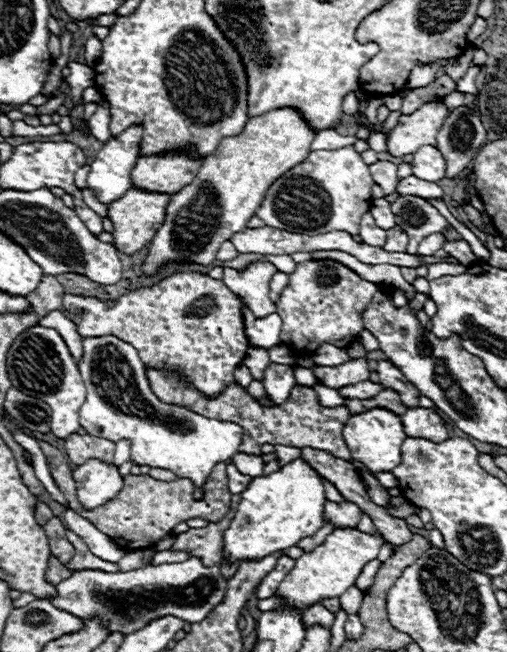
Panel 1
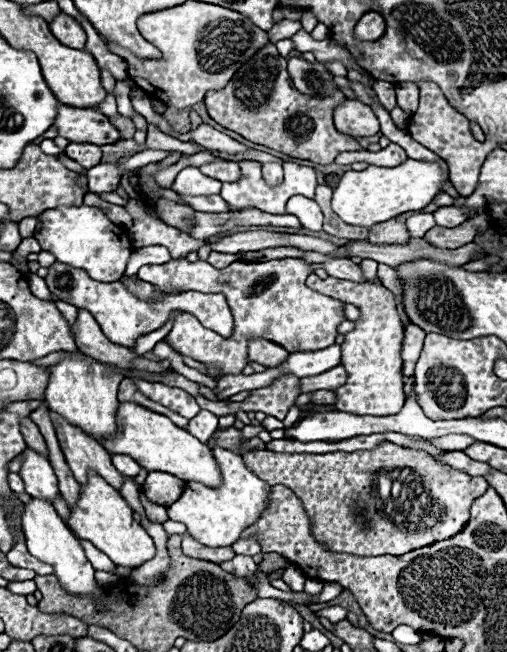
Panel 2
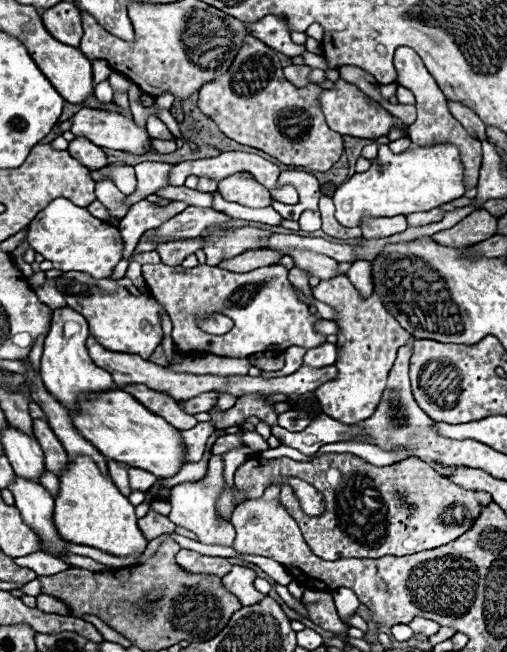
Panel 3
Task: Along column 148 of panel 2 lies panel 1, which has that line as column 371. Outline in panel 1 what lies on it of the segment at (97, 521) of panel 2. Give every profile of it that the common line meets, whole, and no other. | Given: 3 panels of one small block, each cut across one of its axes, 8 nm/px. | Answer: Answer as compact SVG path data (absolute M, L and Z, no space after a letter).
M338 528L332 534L328 534L324 544L320 544L312 552L306 552L300 558L296 558L296 566L282 580L280 588L276 588L274 596L284 598L280 606L294 606L298 612L304 612L304 608L314 606L316 602L322 602L326 598L338 598L350 586L354 586L364 564L368 564L370 560L374 560L378 556L382 542L384 542L384 538L380 534L368 536L354 528L344 528L344 530Z

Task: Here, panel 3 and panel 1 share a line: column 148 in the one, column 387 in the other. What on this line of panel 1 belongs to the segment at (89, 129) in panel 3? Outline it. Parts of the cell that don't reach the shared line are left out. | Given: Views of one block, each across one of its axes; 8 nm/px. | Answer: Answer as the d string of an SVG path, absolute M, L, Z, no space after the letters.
M432 100L422 104L412 114L402 114L396 128L386 136L388 152L392 156L414 154L420 146L434 146L436 134L440 132L450 110L444 100Z

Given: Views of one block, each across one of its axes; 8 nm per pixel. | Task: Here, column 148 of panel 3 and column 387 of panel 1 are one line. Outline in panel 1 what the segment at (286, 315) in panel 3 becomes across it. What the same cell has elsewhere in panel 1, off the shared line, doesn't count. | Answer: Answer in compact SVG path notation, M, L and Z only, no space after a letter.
M336 250L312 252L312 260L336 260L336 262L348 266L350 270L354 270L360 278L372 282L372 284L380 284L380 286L384 286L390 291L403 290L408 301L411 301L414 297L415 290L413 286L404 280L398 266L392 266L392 264L376 264L376 266L362 264L354 256L350 256L346 252L336 252Z

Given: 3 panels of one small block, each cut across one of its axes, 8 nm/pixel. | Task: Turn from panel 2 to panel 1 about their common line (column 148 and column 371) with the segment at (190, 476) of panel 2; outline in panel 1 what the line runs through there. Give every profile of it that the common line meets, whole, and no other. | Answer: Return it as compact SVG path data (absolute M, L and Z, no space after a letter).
M384 408L350 416L348 424L342 428L342 438L352 454L352 460L362 462L372 472L392 472L392 468L400 464L400 440L404 440L404 428L400 418Z

